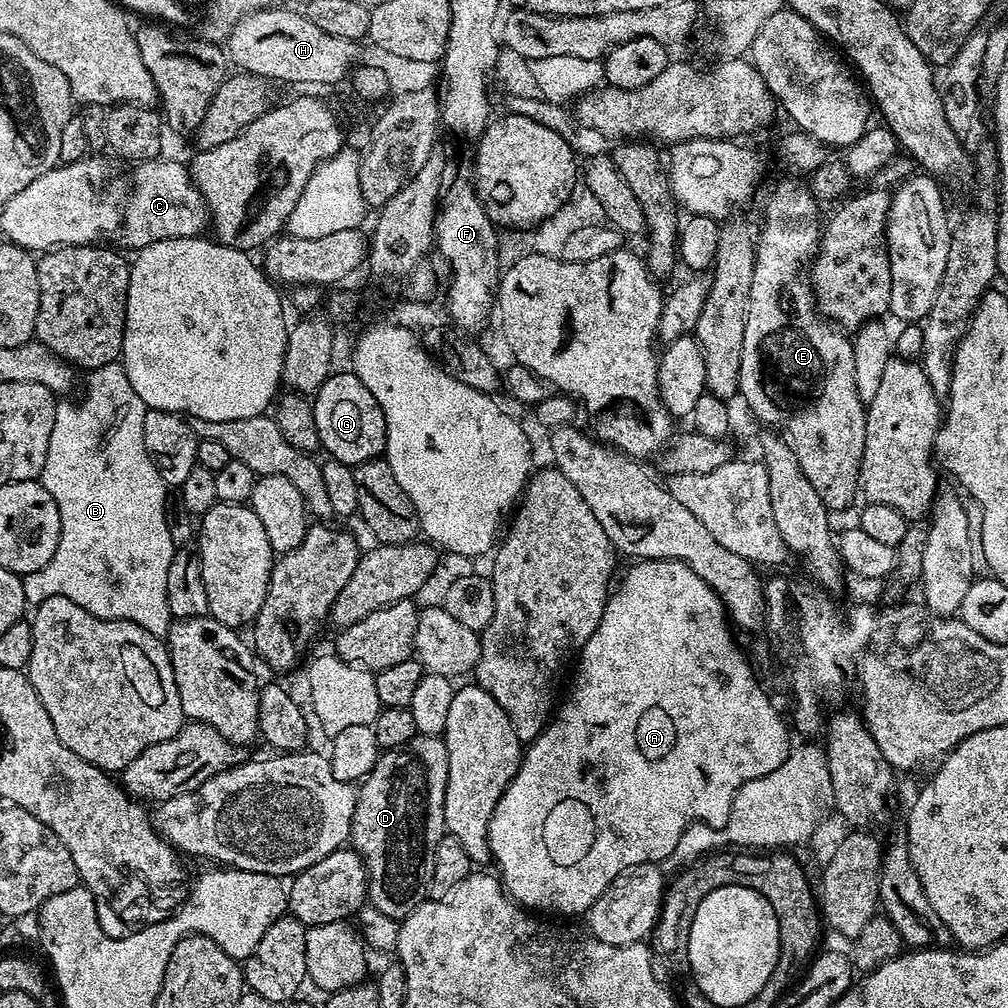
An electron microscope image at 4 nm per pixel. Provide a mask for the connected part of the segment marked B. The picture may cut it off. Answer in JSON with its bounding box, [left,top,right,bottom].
[23,394,174,638]

